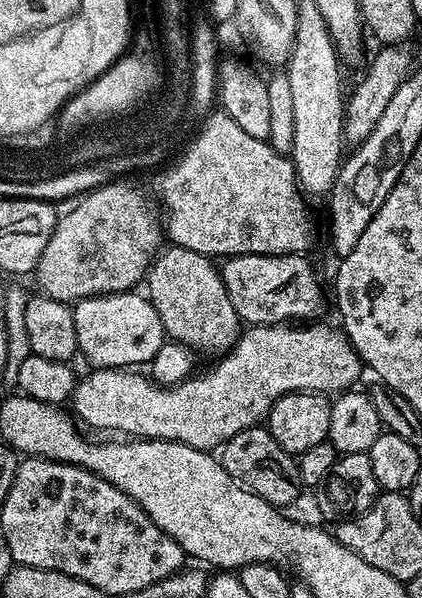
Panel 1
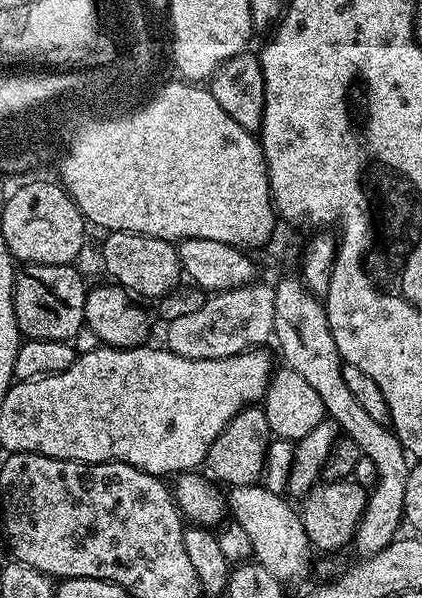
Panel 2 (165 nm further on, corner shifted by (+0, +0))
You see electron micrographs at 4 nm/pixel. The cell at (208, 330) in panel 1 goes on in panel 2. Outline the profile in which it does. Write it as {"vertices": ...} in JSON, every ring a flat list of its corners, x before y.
{"vertices":[[108,232,105,237,100,248,105,270,112,275,109,277,115,283,137,297,164,296,182,280,178,248,173,241,143,236,137,232]]}

